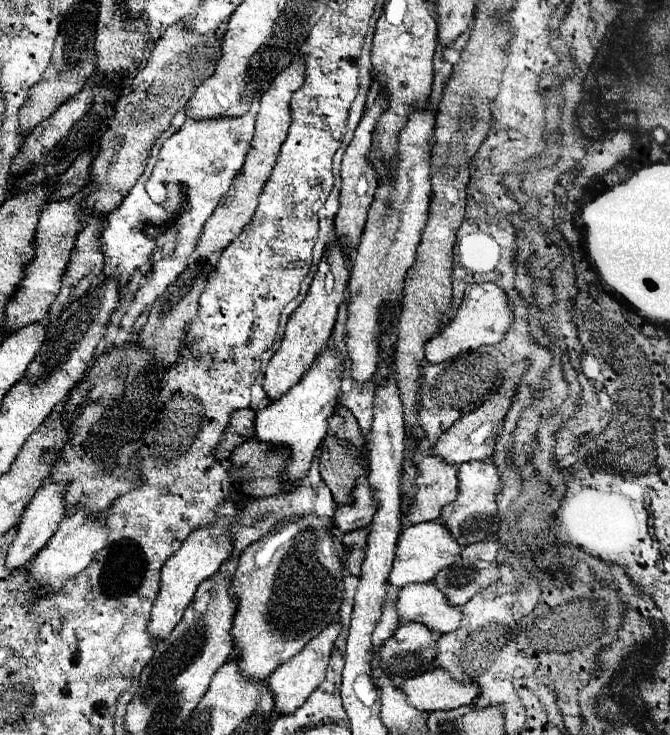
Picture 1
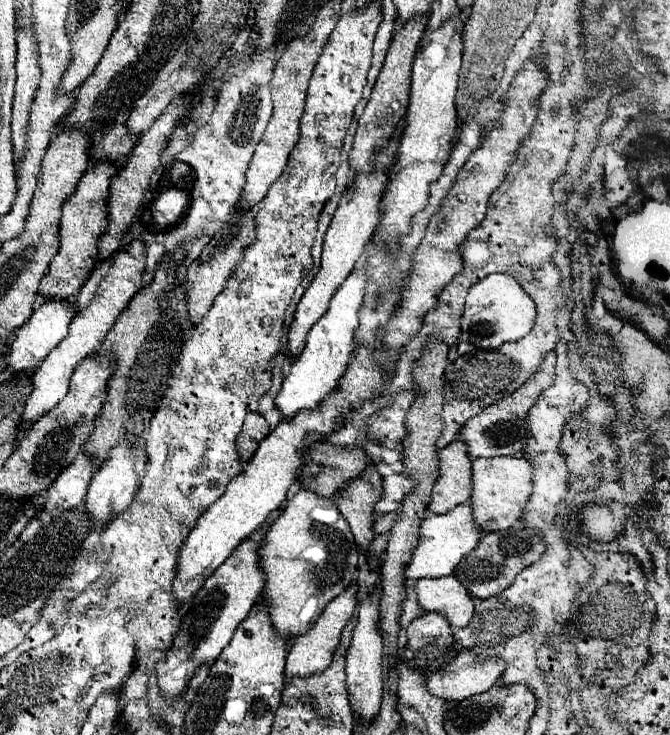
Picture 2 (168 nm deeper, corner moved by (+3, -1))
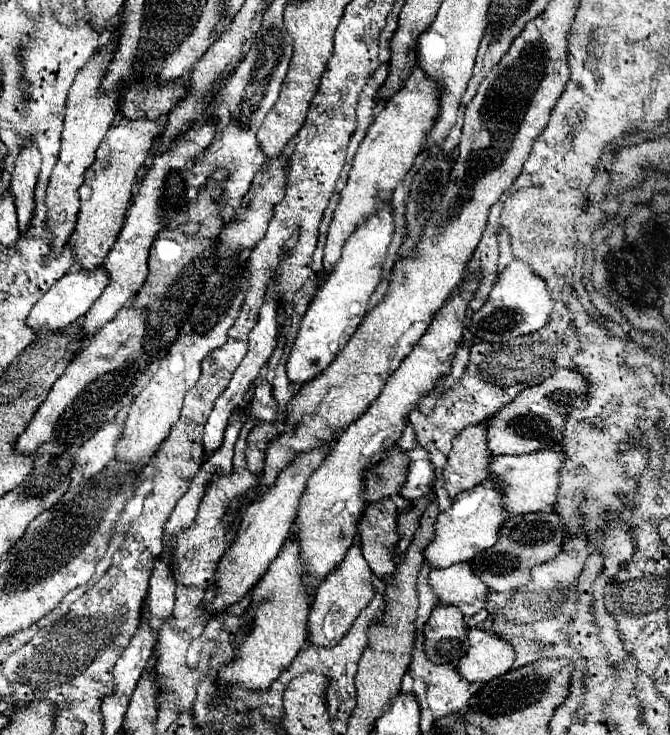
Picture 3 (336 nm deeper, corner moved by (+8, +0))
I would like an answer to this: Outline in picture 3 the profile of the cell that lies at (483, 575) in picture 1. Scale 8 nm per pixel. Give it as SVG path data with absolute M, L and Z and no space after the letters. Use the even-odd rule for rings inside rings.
M554 512L512 516L500 528L498 542L486 552L480 552L470 560L472 570L476 570L476 576L480 576L480 580L484 580L484 584L488 584L488 588L494 592L520 588L530 580L530 568L552 560L554 554L560 550L564 540L564 528L566 524Z

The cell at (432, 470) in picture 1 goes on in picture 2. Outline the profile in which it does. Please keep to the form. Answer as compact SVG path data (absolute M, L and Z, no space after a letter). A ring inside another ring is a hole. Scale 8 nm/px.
M455 439L449 447L439 451L439 457L441 477L433 487L433 499L427 507L431 513L447 513L459 503L469 501L469 493L473 487L471 457L463 441Z

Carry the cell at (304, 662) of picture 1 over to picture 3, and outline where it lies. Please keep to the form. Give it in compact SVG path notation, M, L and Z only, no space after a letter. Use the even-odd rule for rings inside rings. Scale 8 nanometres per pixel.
M356 542L348 550L344 562L320 584L320 588L314 594L314 602L312 602L312 608L308 614L308 622L306 622L308 642L312 646L324 646L324 648L336 646L340 642L340 638L348 632L348 628L354 624L360 610L364 606L368 606L372 598L374 598L372 570L360 552L360 544Z

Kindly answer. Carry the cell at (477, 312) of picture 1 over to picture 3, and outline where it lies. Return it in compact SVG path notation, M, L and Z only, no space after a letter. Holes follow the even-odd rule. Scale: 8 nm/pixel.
M514 260L498 274L488 300L478 312L472 314L468 330L474 334L474 338L482 342L500 344L516 336L524 336L540 330L546 324L550 312L552 312L552 300L544 280L538 278L526 264Z

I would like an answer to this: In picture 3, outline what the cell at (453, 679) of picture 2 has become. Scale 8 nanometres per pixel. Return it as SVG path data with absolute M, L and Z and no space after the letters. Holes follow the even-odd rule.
M474 628L468 632L468 642L470 648L458 662L456 672L470 684L490 682L512 668L516 656L508 640Z

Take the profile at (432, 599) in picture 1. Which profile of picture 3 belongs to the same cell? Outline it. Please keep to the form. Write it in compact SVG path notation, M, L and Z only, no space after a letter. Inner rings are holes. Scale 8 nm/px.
M468 562L430 570L428 584L440 604L456 604L464 616L474 616L488 596L488 586L472 572Z

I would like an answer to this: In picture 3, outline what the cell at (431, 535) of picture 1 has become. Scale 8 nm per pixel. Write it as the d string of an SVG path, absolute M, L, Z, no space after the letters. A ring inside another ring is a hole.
M488 480L474 486L472 490L460 492L452 506L438 514L434 524L434 540L424 548L424 562L428 562L430 568L448 568L452 564L472 560L474 554L494 546L498 540L498 530L506 522L500 502L500 492L496 492Z

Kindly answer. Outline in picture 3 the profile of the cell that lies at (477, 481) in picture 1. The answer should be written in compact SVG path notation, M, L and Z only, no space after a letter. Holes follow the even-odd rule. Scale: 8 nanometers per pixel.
M540 450L520 456L494 456L492 464L488 466L488 472L496 490L502 494L504 510L508 512L508 516L552 510L552 504L556 500L558 470L562 466L562 460L564 456L558 450Z

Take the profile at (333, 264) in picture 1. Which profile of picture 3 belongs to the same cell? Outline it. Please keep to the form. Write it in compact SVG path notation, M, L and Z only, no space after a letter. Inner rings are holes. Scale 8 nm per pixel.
M416 66L410 78L406 80L404 88L396 92L378 112L372 126L368 128L360 148L354 156L354 164L348 172L348 182L340 192L340 202L334 210L334 218L330 222L326 246L324 246L324 260L322 260L322 276L328 276L340 260L340 252L344 248L344 240L368 218L374 216L390 198L396 186L404 180L408 170L412 168L414 158L420 154L424 136L428 128L436 120L438 98L436 98L436 82L428 80L424 72Z

